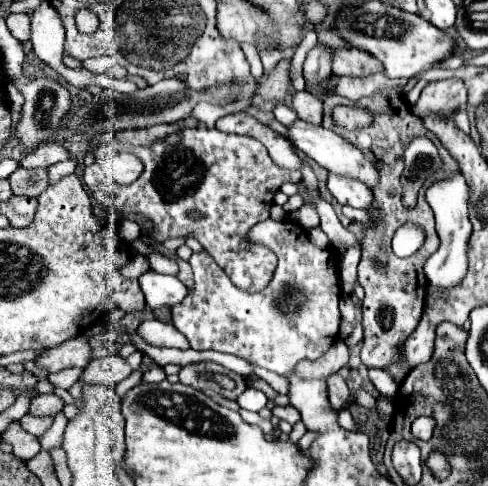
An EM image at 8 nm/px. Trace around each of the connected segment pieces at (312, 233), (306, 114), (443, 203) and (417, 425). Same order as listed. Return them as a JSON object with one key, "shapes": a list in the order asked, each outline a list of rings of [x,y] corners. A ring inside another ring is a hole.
{"shapes":[[[[316,226],[316,228],[308,230],[307,235],[309,240],[320,248],[325,249],[330,246],[330,241],[320,226]]],[[[294,92],[290,106],[298,114],[300,120],[306,120],[310,124],[320,124],[320,120],[322,120],[322,100],[316,100],[308,92]]],[[[462,174],[440,180],[426,190],[426,200],[436,216],[436,232],[440,238],[438,250],[426,260],[424,274],[430,286],[450,290],[462,284],[468,272],[468,240],[472,234],[472,224],[468,220],[468,186]]],[[[422,416],[422,418],[414,420],[414,424],[412,424],[414,438],[418,438],[418,440],[430,440],[432,432],[434,432],[434,420],[432,418]]]]}

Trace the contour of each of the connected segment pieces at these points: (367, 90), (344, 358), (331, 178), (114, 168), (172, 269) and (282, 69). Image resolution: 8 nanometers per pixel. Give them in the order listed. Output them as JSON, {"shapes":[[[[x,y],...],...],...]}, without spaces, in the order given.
{"shapes":[[[[372,74],[372,76],[364,76],[364,78],[348,78],[348,76],[338,76],[336,78],[336,94],[346,96],[352,102],[358,102],[364,96],[370,96],[372,92],[378,92],[378,88],[394,88],[400,84],[406,84],[410,79],[389,79],[382,74]]],[[[336,340],[336,344],[332,344],[332,348],[324,356],[320,356],[318,362],[300,364],[298,374],[328,378],[330,374],[336,374],[340,368],[344,368],[348,364],[348,358],[350,358],[350,354],[348,354],[346,344],[342,340]]],[[[334,172],[328,174],[328,190],[342,204],[352,208],[368,208],[372,204],[372,192],[360,180],[350,176],[338,176]]],[[[120,152],[110,158],[110,174],[118,184],[132,184],[142,170],[144,164],[136,154]]],[[[152,252],[152,254],[148,254],[146,258],[148,258],[152,270],[156,270],[156,272],[160,272],[160,274],[174,274],[174,276],[178,274],[178,264],[172,262],[172,260],[168,260],[166,256]]],[[[278,62],[278,66],[272,70],[272,74],[264,74],[260,82],[256,82],[256,94],[260,94],[264,100],[282,102],[286,96],[286,88],[290,86],[288,76],[290,62]]]]}

